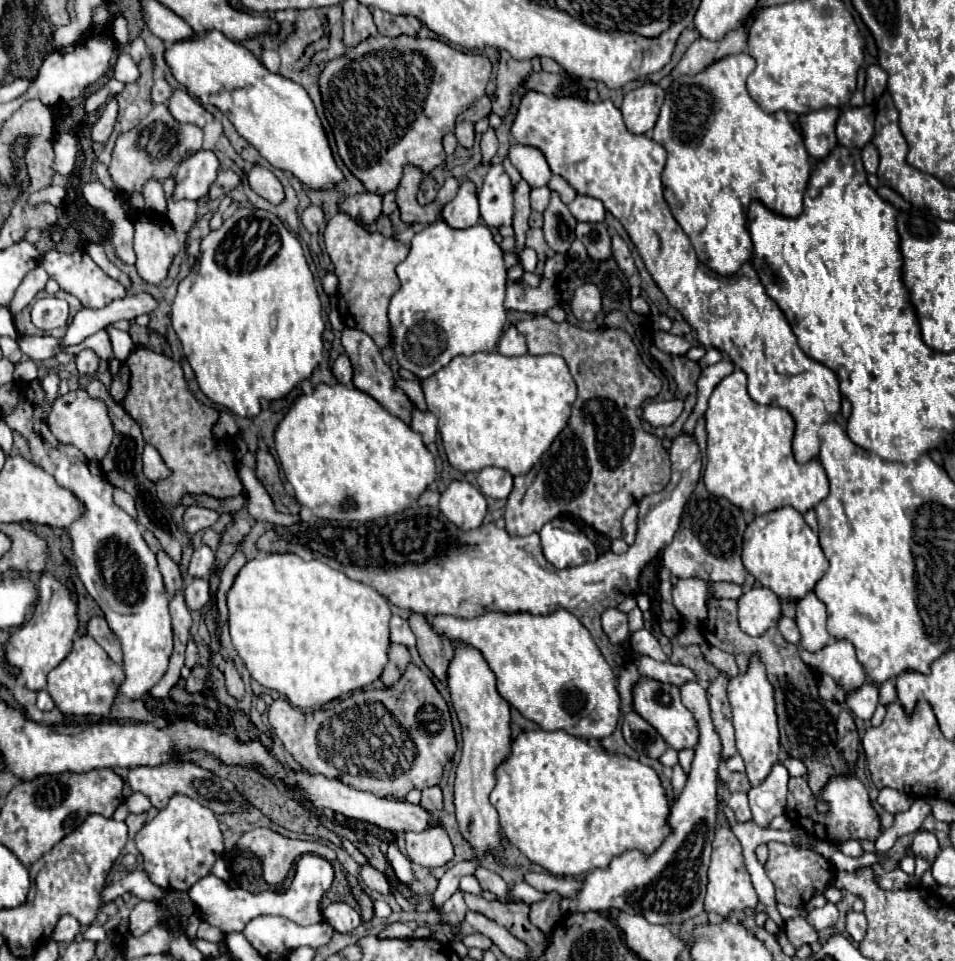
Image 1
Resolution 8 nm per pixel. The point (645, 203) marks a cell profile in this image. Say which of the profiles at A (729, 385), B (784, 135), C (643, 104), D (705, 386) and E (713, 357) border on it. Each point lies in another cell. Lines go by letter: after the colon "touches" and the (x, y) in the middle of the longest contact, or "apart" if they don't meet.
A: touches (780, 407)
B: touches (678, 222)
C: touches (626, 126)
D: touches (731, 360)
E: touches (717, 349)

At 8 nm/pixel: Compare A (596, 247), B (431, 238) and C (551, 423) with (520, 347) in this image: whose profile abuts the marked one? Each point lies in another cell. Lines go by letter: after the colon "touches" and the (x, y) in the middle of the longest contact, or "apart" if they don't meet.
A: apart
B: touches (499, 339)
C: touches (509, 355)

